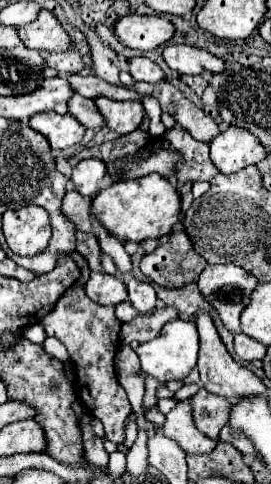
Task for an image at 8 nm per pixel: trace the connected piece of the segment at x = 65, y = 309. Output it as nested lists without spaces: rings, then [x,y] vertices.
[[[77,287],[73,291],[67,291],[55,305],[55,309],[51,313],[47,313],[39,325],[53,337],[57,337],[69,351],[71,355],[71,363],[75,369],[75,383],[83,383],[79,389],[79,399],[85,403],[85,407],[89,409],[89,413],[98,418],[104,426],[105,437],[107,440],[115,444],[122,444],[125,438],[124,425],[127,415],[131,413],[131,405],[127,399],[125,389],[119,385],[117,375],[115,375],[115,353],[119,347],[119,331],[121,331],[121,321],[115,317],[113,307],[103,307],[97,305],[95,301],[91,301],[83,287]]]

